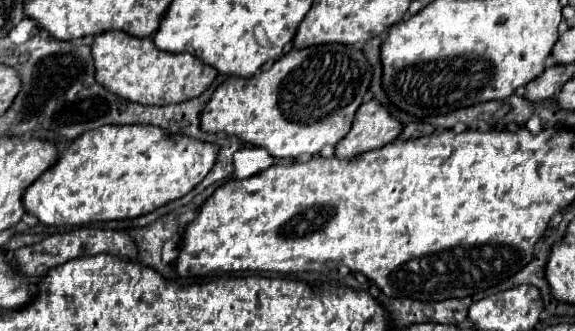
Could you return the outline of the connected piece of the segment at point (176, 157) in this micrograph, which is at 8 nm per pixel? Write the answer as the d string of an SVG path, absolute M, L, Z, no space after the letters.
M134 124L134 126L102 126L96 130L88 130L78 136L68 150L64 150L58 160L46 170L34 184L24 192L24 210L26 214L38 218L40 224L46 226L84 226L92 222L106 220L126 220L118 216L142 216L166 202L172 202L184 194L188 194L196 184L204 180L216 160L218 146L192 140L180 134L168 134L162 128L150 124Z

